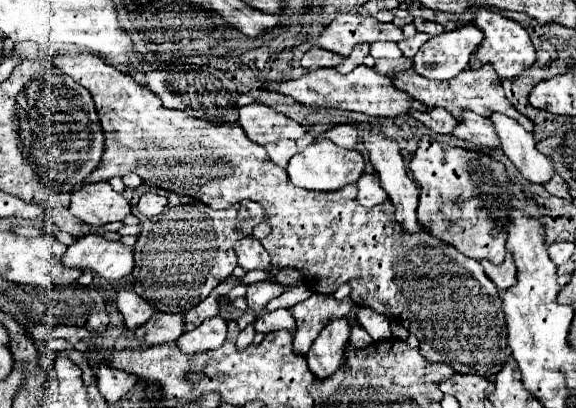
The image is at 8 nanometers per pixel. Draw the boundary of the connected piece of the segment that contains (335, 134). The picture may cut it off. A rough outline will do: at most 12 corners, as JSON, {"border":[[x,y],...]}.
{"border":[[348,123],[318,135],[340,147],[360,143],[358,129]]}

